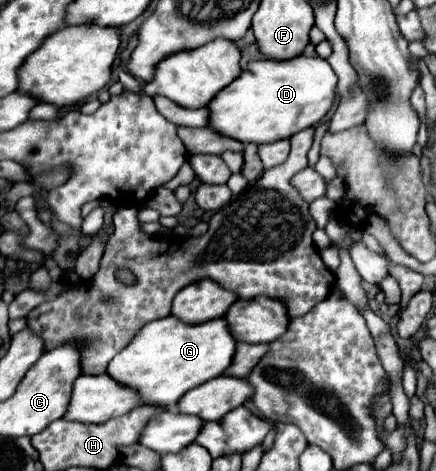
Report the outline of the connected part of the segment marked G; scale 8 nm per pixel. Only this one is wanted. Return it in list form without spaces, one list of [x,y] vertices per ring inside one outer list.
[[[170,315],[144,325],[144,329],[140,329],[140,333],[136,333],[136,337],[108,363],[106,373],[118,383],[136,389],[142,403],[174,407],[186,391],[222,375],[232,363],[234,347],[236,341],[230,335],[226,319],[220,317],[200,325],[186,325]]]

